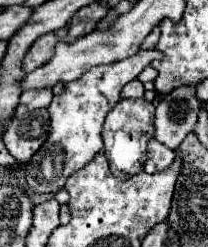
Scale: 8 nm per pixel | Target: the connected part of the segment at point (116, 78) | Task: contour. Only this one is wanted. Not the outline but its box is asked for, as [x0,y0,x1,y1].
[24,51,162,193]

